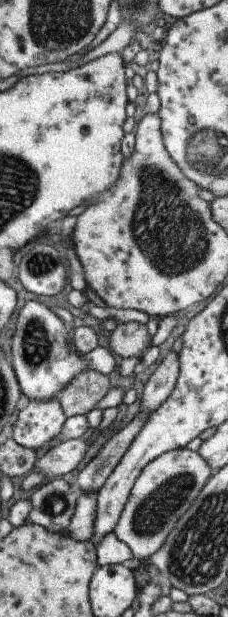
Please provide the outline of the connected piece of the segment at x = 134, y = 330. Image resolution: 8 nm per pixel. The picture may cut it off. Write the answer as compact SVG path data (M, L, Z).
M134 321L116 324L108 336L110 350L121 358L141 358L152 344L145 324Z

